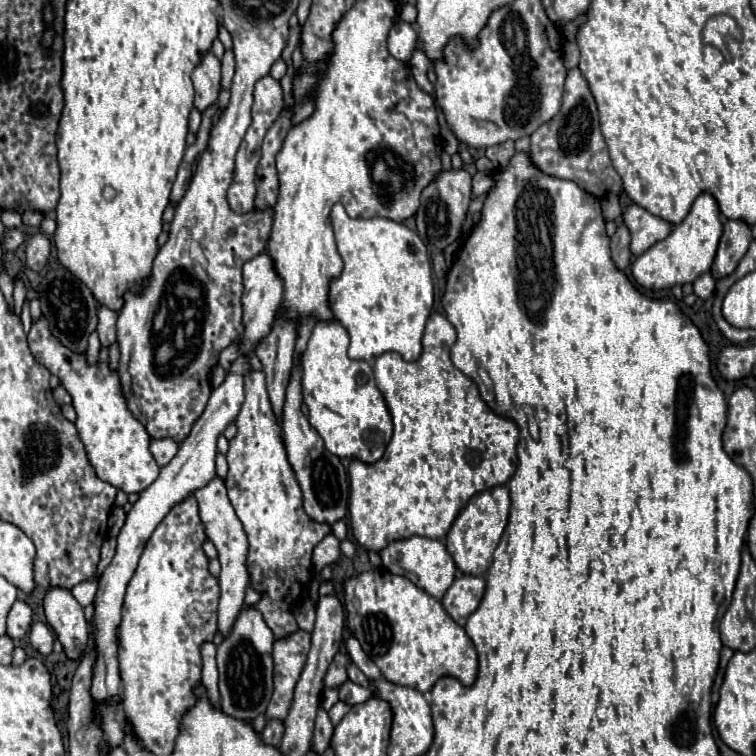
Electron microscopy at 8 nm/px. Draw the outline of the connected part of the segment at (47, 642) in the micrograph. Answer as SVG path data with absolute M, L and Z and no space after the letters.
M36 622L32 626L32 632L30 632L30 644L44 656L48 656L52 652L52 644L54 644L54 634L50 632L50 628L42 622Z

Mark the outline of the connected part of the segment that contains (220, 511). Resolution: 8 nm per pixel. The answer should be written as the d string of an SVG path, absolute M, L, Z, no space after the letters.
M214 476L204 488L198 488L194 492L196 500L198 500L198 510L200 510L200 518L202 524L206 528L206 538L216 546L218 550L218 560L222 564L222 572L218 576L220 580L220 606L218 606L218 630L224 636L228 636L228 628L232 628L232 620L236 620L236 616L240 616L240 608L244 608L244 592L248 588L250 576L246 570L246 554L248 554L248 540L242 528L242 522L238 520L228 496L226 496L226 486L224 480L220 476Z

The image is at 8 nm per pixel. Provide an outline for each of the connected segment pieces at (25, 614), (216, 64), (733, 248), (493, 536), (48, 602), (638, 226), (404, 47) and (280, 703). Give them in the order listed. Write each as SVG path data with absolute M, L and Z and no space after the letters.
M14 602L8 614L8 636L24 638L32 626L32 608L26 602Z
M212 52L204 54L200 66L196 66L196 70L192 72L192 82L194 82L194 90L196 90L194 106L200 112L204 112L204 108L210 108L212 104L218 102L218 94L220 94L220 60Z
M726 220L720 236L718 252L710 268L712 278L720 280L720 276L730 276L736 270L736 264L742 260L744 252L748 250L750 242L752 242L752 236L750 236L748 224Z
M496 486L492 490L480 492L466 504L466 508L458 514L444 540L446 550L450 552L456 568L460 568L464 574L470 576L486 574L488 566L492 564L492 554L508 524L508 512L510 512L510 492L506 486Z
M48 588L44 598L44 612L56 638L64 646L70 660L80 660L88 648L88 620L82 606L74 600L70 590Z
M630 204L624 210L624 224L630 230L630 252L634 256L640 256L648 248L652 248L652 244L664 240L664 236L668 236L668 232L672 230L666 220L652 216L636 204Z
M398 20L390 34L388 34L388 52L400 60L400 62L408 62L412 52L416 48L416 30L412 24Z
M298 630L296 634L274 642L274 694L266 708L266 720L284 720L288 716L294 686L300 680L308 650L310 634L304 630Z

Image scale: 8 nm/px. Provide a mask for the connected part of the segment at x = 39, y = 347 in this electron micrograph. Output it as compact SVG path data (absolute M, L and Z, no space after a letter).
M44 318L32 324L32 330L28 334L28 344L36 362L46 366L50 374L58 376L62 386L70 392L72 404L78 414L76 428L98 478L126 494L138 494L144 488L148 488L156 480L160 468L148 450L150 436L146 428L130 414L126 406L126 400L120 390L118 374L110 372L108 368L108 350L102 348L98 364L88 366L84 354L78 356L70 352L50 334Z

